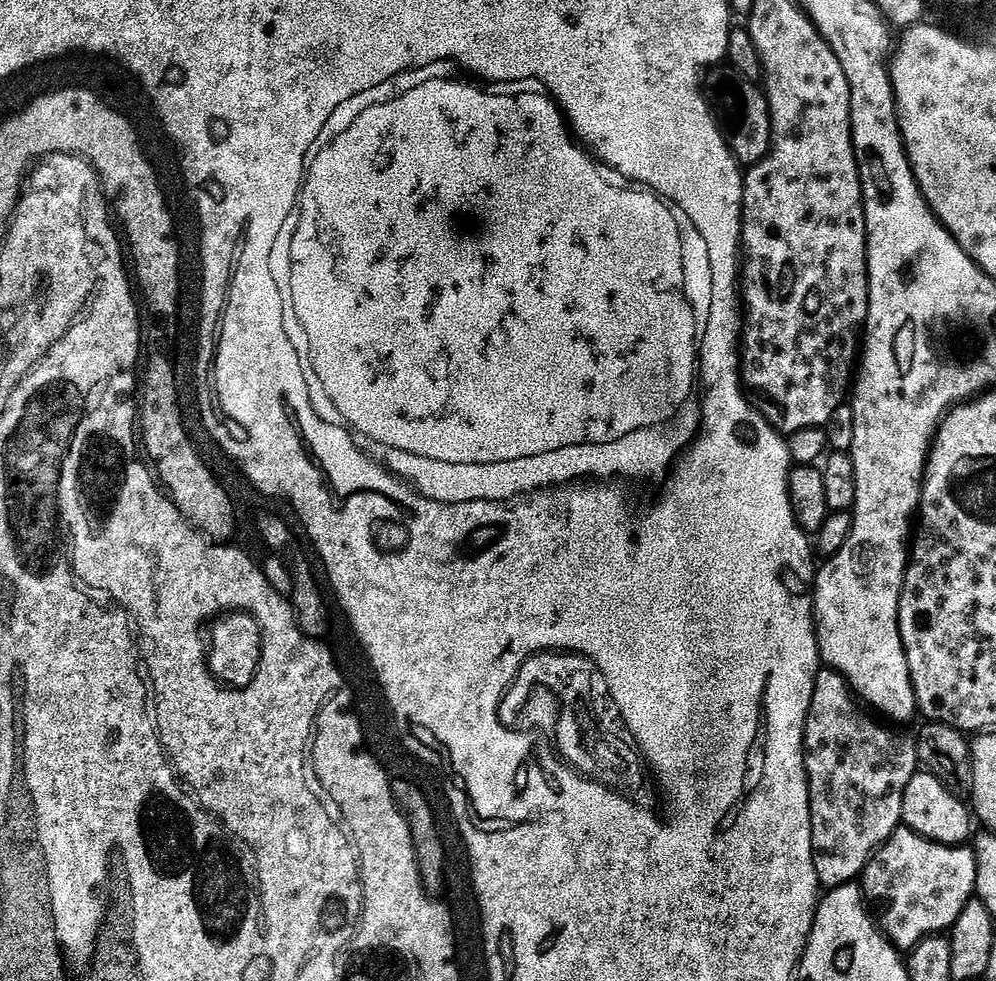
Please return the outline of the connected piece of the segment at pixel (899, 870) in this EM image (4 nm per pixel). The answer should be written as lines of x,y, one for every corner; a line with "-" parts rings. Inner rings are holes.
901,826
871,865
870,877
880,884
882,892
934,892
934,876
958,876
960,872
978,872
976,854
971,847
939,844

